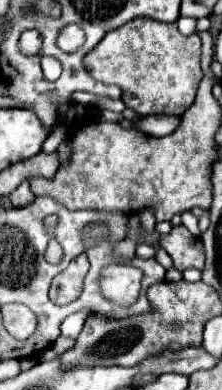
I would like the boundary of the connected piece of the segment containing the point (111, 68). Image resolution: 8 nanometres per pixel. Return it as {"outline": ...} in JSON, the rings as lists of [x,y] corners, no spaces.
{"outline":[[[147,17],[133,19],[123,27],[109,31],[97,47],[85,55],[85,69],[97,81],[107,85],[117,85],[123,91],[123,101],[129,109],[135,109],[139,115],[181,115],[195,101],[199,81],[203,77],[201,71],[201,39],[199,35],[185,37],[179,33],[177,23],[159,23]]]}

